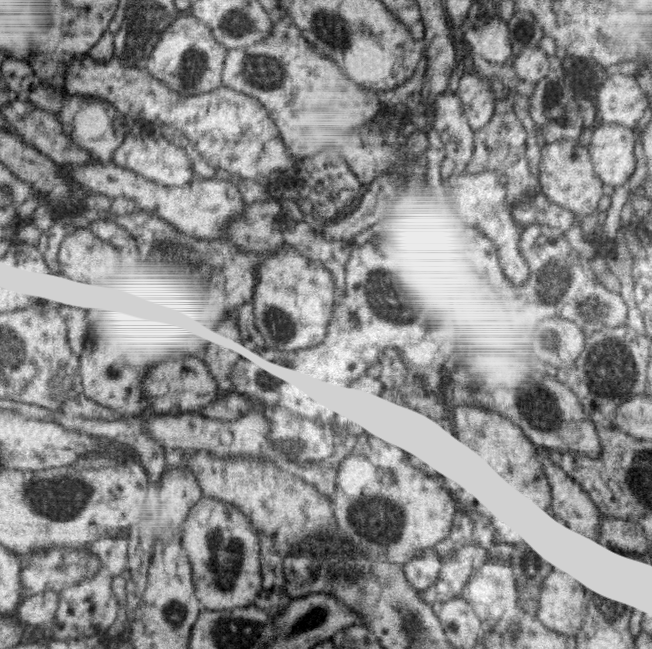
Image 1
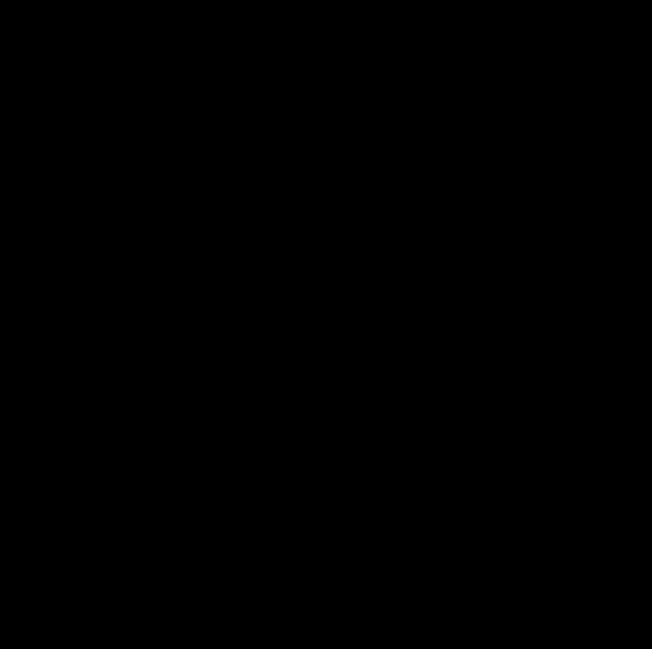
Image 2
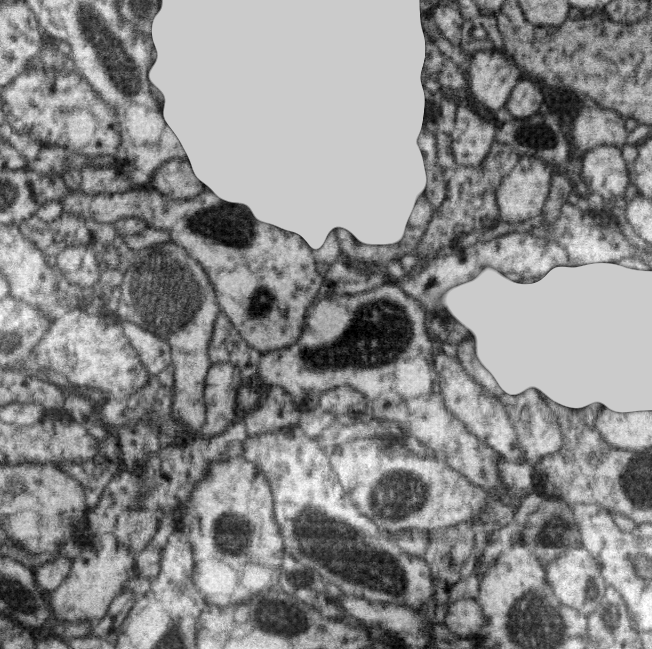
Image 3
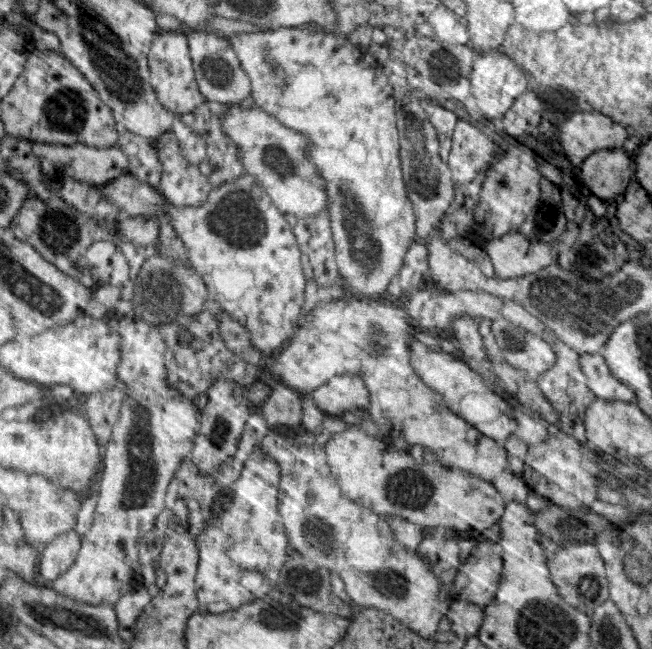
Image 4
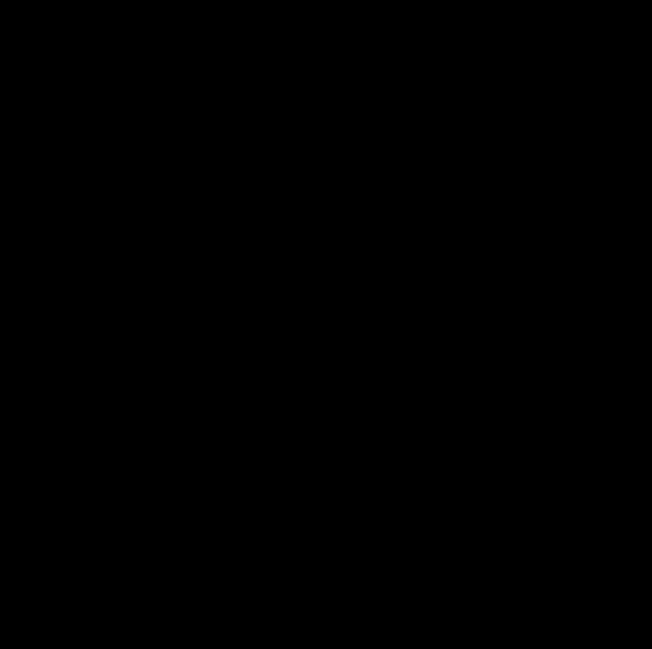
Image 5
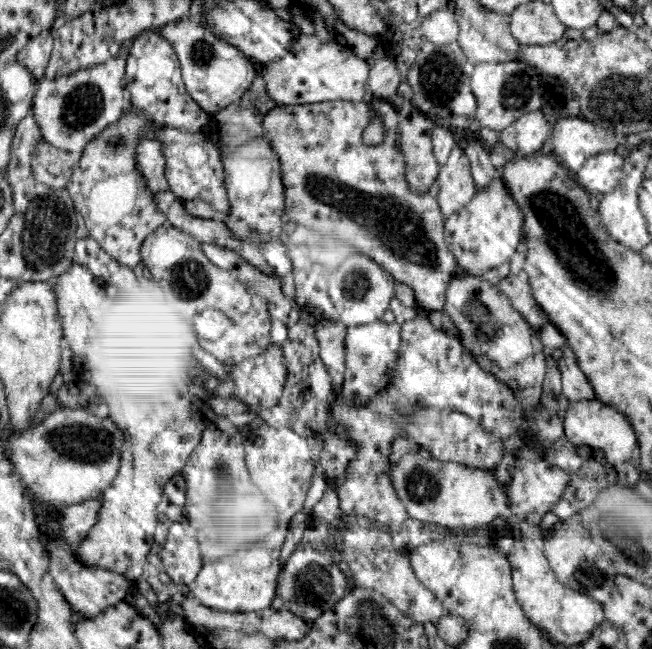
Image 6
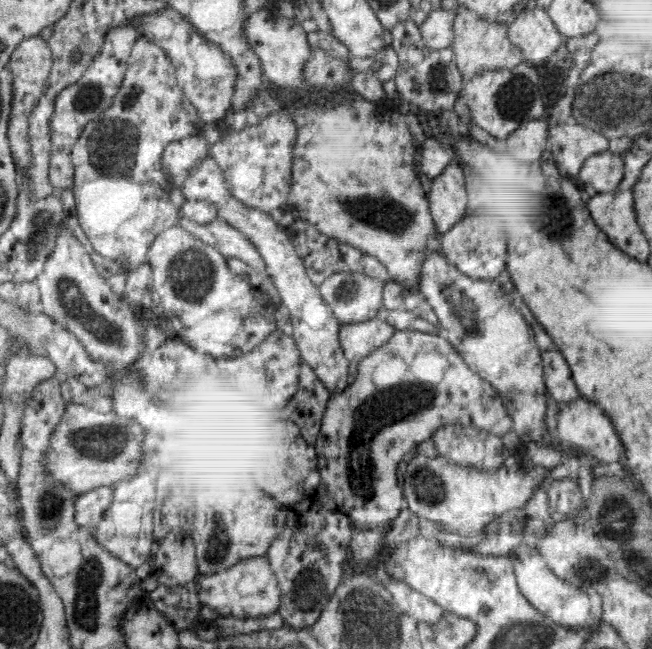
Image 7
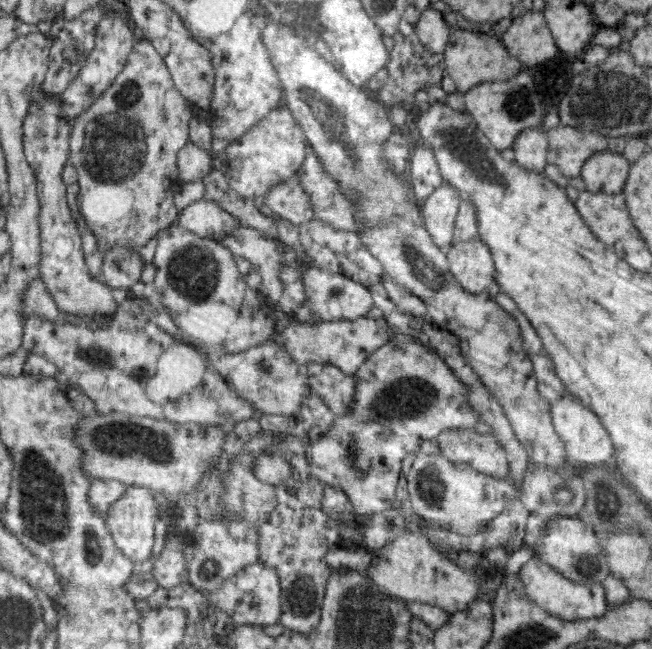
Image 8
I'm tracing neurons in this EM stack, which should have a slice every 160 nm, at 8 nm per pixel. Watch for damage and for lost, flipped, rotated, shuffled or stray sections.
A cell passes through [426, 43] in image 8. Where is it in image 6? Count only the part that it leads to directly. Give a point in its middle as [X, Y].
[442, 28]

